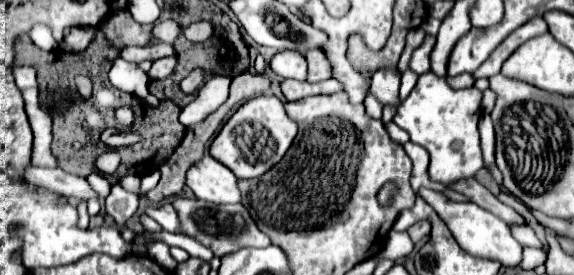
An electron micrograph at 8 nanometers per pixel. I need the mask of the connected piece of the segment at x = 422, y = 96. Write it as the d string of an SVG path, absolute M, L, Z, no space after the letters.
M426 72L418 78L410 96L398 106L392 122L410 134L410 140L430 154L428 174L434 182L452 184L460 178L470 178L482 168L480 152L480 100L482 92L472 88L452 90L446 78L438 78L432 72Z

